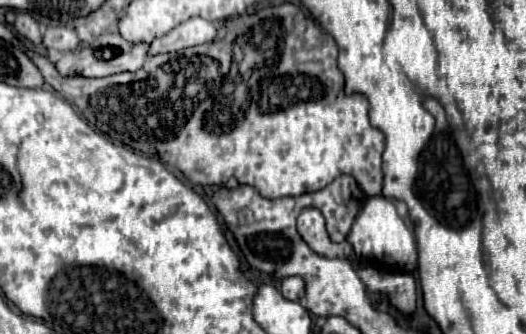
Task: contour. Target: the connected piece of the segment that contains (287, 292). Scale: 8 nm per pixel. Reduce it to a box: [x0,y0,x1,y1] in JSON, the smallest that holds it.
[280,276,304,302]

